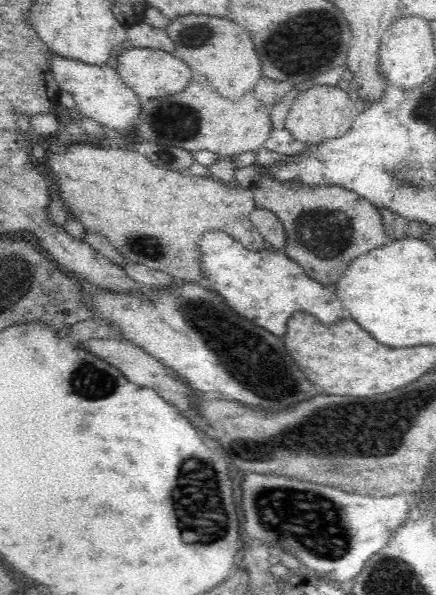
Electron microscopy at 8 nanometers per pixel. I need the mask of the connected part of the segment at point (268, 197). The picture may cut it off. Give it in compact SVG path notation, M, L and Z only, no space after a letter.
M263 176L251 189L256 207L272 211L282 221L286 235L284 254L296 261L309 277L324 285L333 287L353 259L388 242L379 209L368 199L341 186L287 186Z

